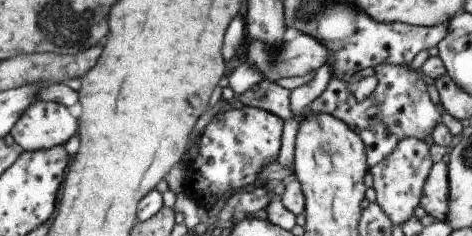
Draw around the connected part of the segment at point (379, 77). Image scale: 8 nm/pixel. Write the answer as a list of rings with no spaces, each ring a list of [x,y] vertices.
[[[379,64],[374,69],[377,84],[372,93],[360,100],[360,102],[356,102],[352,92],[348,92],[344,81],[330,78],[325,90],[299,112],[299,122],[310,113],[330,114],[331,117],[345,122],[356,132],[363,142],[368,167],[374,166],[374,164],[381,161],[386,155],[389,155],[401,138],[414,137],[422,140],[426,138],[431,133],[434,125],[440,123],[440,113],[442,112],[436,101],[428,97],[428,93],[426,92],[427,84],[422,78],[418,78],[418,71],[413,71],[408,67],[400,65],[387,64]]]

